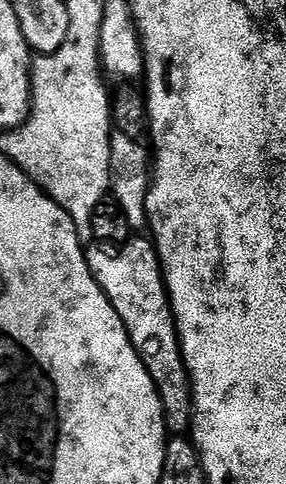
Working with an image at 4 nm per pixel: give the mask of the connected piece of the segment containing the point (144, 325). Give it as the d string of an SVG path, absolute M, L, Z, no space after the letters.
M137 238L127 240L115 251L118 252L115 256L109 256L106 253L109 251L103 250L101 247L90 247L85 249L90 272L104 290L108 302L112 302L116 314L120 314L120 318L128 330L128 338L132 342L136 354L140 354L140 362L144 362L144 366L160 394L167 433L189 433L194 413L194 395L190 392L190 375L182 357L182 344L178 341L178 325L174 323L174 312L170 309L170 296L166 293L166 281L162 274L162 263L158 261L158 249L149 239L137 240Z

